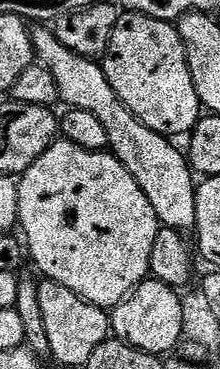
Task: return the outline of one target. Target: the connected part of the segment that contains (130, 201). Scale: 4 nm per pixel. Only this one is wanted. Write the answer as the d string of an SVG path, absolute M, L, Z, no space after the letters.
M65 139L55 140L50 149L44 151L44 155L40 155L40 159L36 159L36 163L32 163L32 167L28 167L26 173L21 174L18 181L18 225L20 233L22 229L21 236L24 238L29 260L30 257L34 260L35 267L43 273L41 276L45 280L60 283L64 287L68 287L68 291L76 291L76 295L80 295L88 303L98 305L107 311L113 310L114 306L119 305L125 297L129 297L140 282L147 280L152 259L152 243L156 243L156 235L160 228L156 211L152 211L152 203L148 203L148 195L144 195L144 191L140 191L136 179L132 179L132 175L128 175L126 168L114 158L113 153L84 151Z

